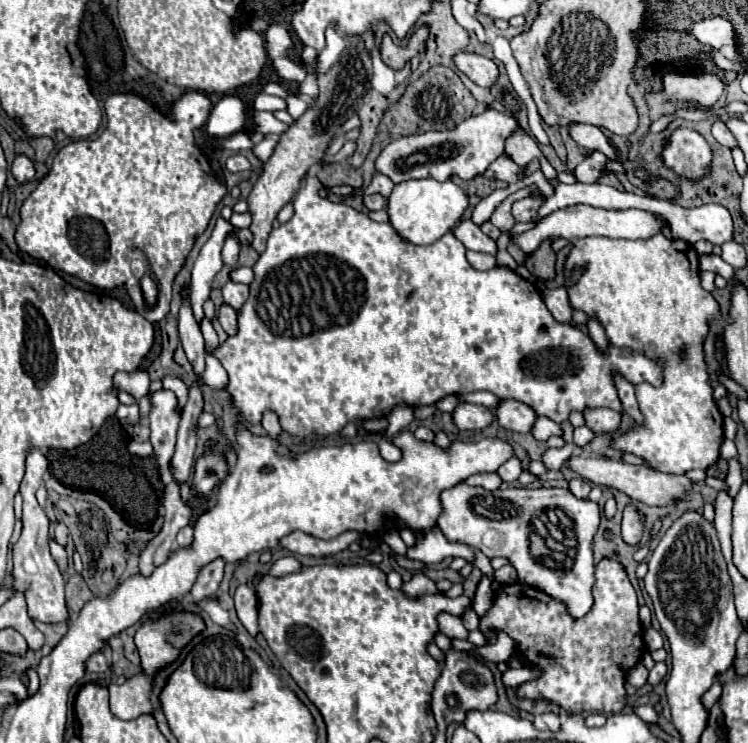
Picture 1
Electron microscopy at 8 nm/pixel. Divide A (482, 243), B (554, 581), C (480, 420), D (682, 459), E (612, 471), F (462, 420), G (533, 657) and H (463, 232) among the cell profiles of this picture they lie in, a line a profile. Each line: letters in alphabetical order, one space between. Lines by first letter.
A H
B
C F
D
E
G

